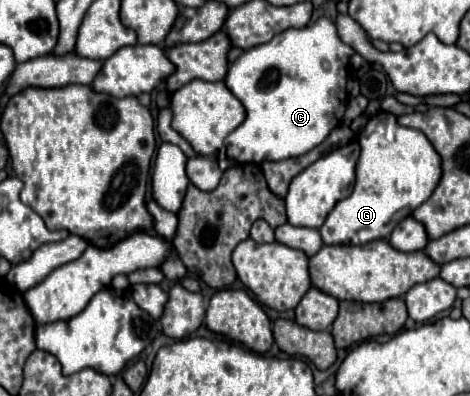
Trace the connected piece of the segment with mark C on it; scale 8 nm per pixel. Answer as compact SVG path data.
M318 18L316 22L304 28L288 28L266 44L254 46L238 56L238 60L228 68L224 78L226 88L242 102L246 108L246 120L228 134L226 148L228 156L238 162L264 162L264 160L284 160L302 156L308 150L316 148L340 122L338 114L342 112L346 98L346 80L348 80L348 62L354 54L354 48L344 44L338 38L336 26L328 18Z

